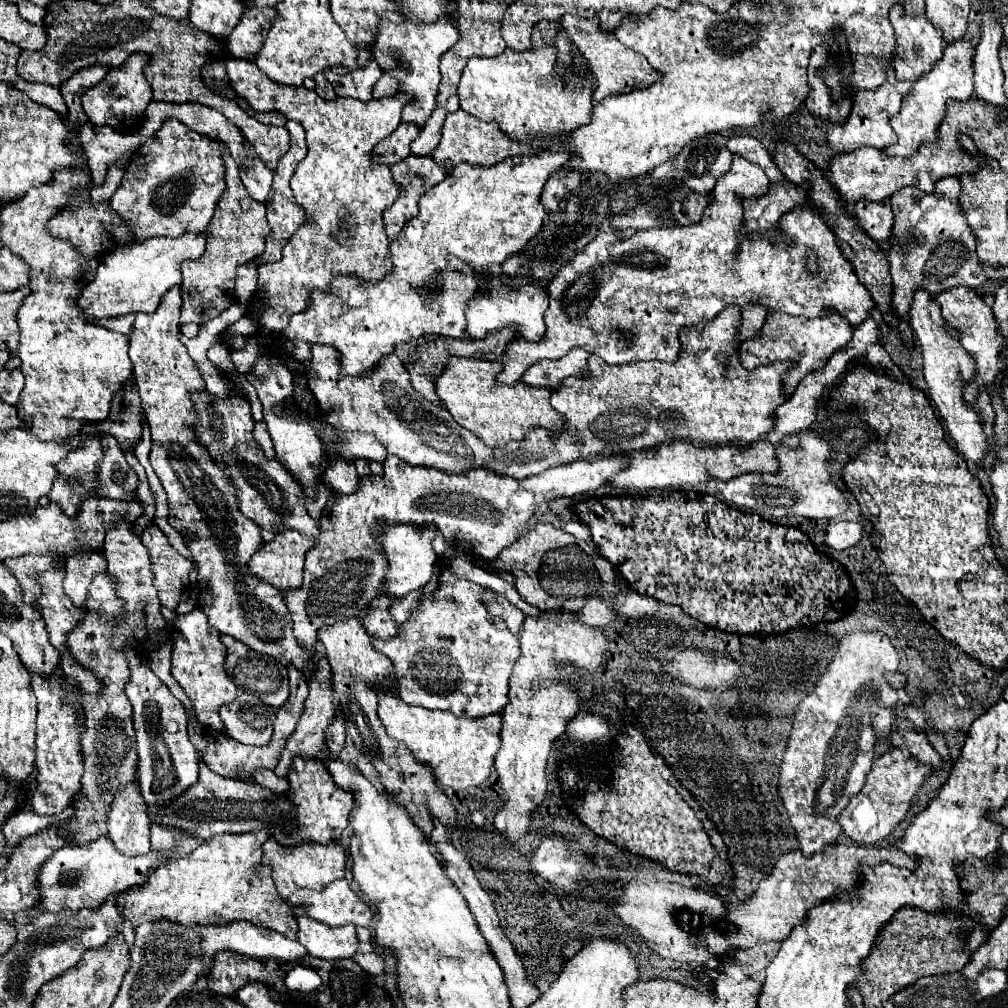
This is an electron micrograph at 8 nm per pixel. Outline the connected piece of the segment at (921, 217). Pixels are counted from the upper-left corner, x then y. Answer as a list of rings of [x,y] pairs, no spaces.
[[[946,176],[936,182],[932,194],[916,188],[900,188],[892,194],[894,210],[894,246],[888,254],[892,276],[892,308],[902,320],[908,320],[908,304],[916,288],[926,288],[932,294],[942,294],[954,286],[980,288],[986,282],[984,270],[978,268],[976,236],[970,230],[964,212],[960,210],[960,180]]]

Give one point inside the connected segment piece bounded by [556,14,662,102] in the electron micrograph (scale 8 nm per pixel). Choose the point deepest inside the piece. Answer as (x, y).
(616, 67)

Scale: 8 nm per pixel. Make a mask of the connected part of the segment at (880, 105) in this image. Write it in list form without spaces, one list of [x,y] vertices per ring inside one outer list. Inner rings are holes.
[[[884,82],[878,90],[872,90],[872,92],[870,90],[856,92],[848,122],[844,126],[832,126],[832,124],[826,126],[830,148],[834,152],[852,152],[862,146],[872,146],[872,148],[882,150],[882,148],[894,144],[896,134],[890,128],[890,118],[892,118],[892,114],[896,114],[900,110],[900,104],[902,104],[902,94],[890,82]]]

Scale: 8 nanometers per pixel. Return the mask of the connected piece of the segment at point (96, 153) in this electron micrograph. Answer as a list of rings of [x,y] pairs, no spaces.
[[[78,122],[78,134],[88,154],[88,166],[92,168],[94,184],[102,184],[106,168],[120,160],[126,152],[132,152],[130,144],[144,144],[144,136],[138,132],[121,132],[110,126],[96,126],[92,122]]]

